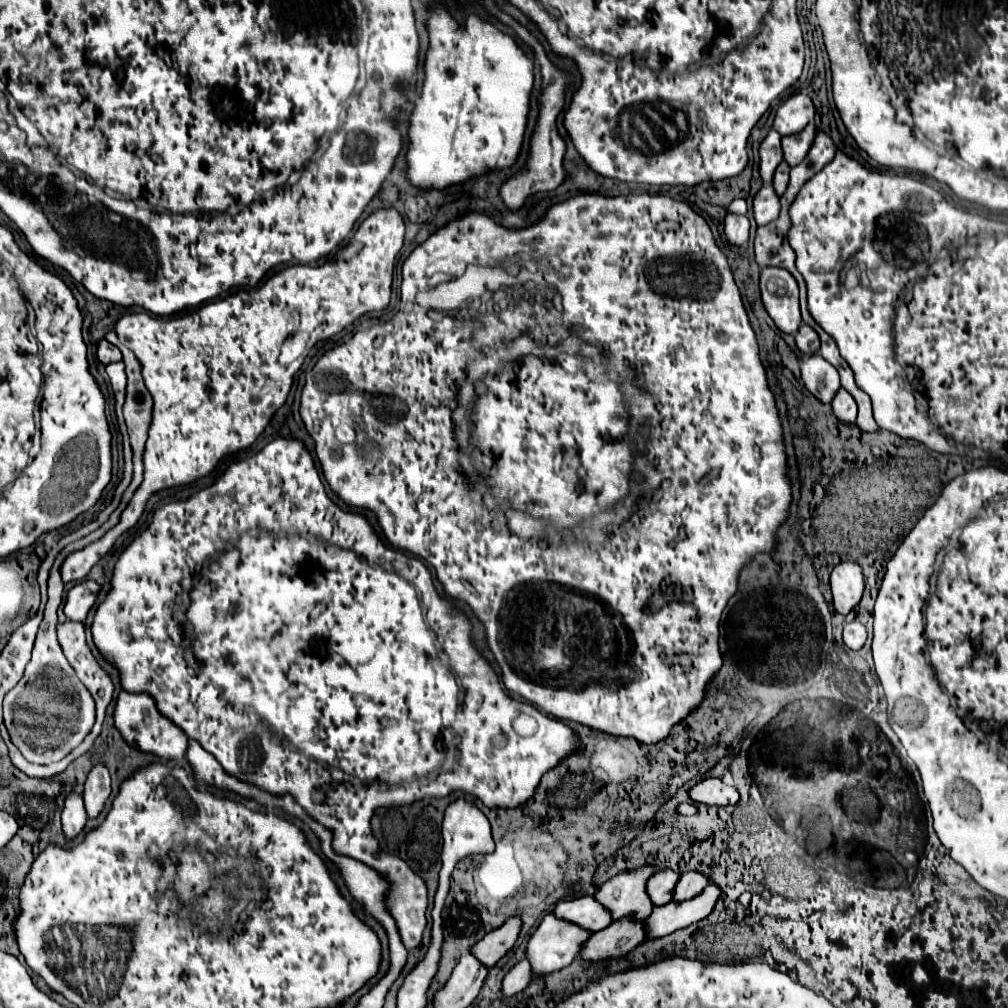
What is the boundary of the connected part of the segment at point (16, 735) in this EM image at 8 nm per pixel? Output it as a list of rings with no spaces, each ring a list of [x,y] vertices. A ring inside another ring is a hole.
[[[44,618],[42,622],[44,622],[44,630],[38,630],[36,644],[32,650],[32,660],[26,666],[24,678],[4,698],[4,724],[8,732],[4,730],[2,738],[8,746],[10,762],[28,778],[32,778],[32,774],[28,774],[28,762],[52,764],[62,760],[90,734],[94,726],[94,700],[90,692],[76,678],[68,660],[64,658],[64,656],[70,658],[70,650],[74,650],[74,642],[86,642],[84,624],[66,620],[64,624],[58,626],[58,618],[52,618],[52,622]]]

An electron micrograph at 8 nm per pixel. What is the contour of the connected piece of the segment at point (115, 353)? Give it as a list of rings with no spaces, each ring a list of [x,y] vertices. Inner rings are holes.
[[[100,340],[100,342],[98,342],[98,352],[96,352],[96,356],[98,356],[98,360],[100,360],[104,366],[110,364],[110,362],[120,362],[120,360],[122,360],[120,350],[118,350],[116,346],[112,346],[110,342],[106,342],[106,340]]]

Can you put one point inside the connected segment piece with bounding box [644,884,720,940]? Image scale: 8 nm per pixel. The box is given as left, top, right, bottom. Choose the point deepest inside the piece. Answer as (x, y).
(664, 920)

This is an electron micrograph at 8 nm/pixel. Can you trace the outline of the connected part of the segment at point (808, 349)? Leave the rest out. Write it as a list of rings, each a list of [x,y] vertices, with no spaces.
[[[802,324],[802,326],[800,326],[800,330],[796,332],[794,340],[796,340],[798,350],[800,350],[804,356],[812,356],[812,354],[816,354],[816,352],[818,352],[818,348],[820,348],[818,334],[816,334],[810,326],[806,326],[806,324]]]

